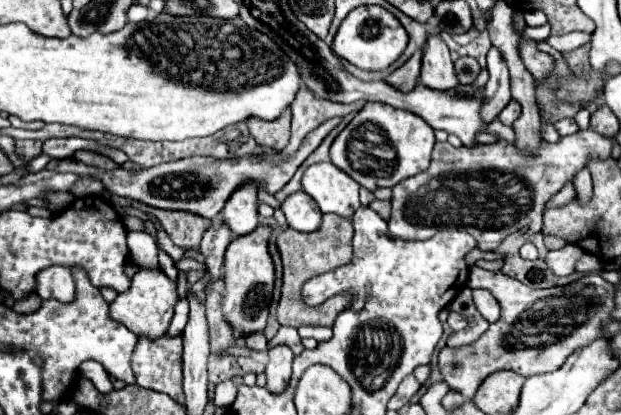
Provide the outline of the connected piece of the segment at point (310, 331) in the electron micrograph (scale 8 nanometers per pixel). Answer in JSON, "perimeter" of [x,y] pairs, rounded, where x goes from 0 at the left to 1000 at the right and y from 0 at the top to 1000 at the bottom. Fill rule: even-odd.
{"perimeter":[[[486,786],[480,790],[486,814],[506,814],[512,824],[525,824],[535,810],[535,790],[519,790],[519,786]]]}

